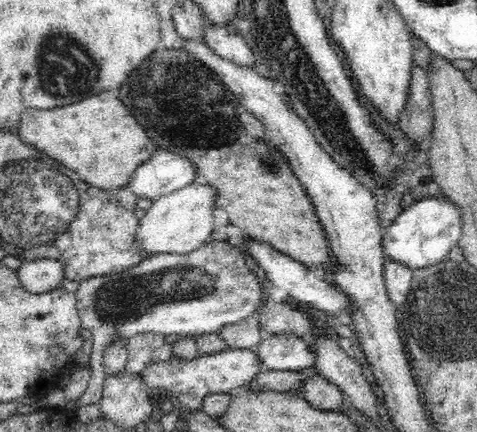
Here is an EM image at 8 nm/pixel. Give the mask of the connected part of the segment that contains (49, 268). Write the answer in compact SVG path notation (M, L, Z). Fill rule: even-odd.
M54 259L24 262L16 270L21 285L32 294L42 294L62 287L63 265Z

